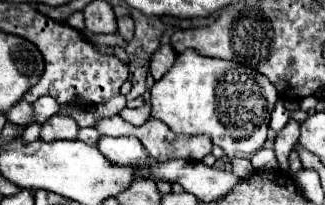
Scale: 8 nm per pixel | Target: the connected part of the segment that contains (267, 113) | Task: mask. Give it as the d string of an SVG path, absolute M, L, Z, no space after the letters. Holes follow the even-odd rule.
M185 50L175 58L171 70L153 84L149 102L151 118L165 122L177 134L209 134L213 144L233 156L235 152L255 154L263 148L277 100L277 90L265 74L231 60L205 58L195 50ZM233 70L237 70L237 80L225 80L225 74Z

